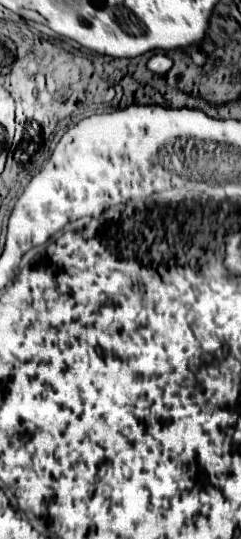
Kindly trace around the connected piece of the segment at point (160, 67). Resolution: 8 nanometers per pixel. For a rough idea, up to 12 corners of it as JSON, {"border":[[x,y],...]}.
{"border":[[154,54],[148,68],[164,74],[172,68],[172,60],[166,54]]}

